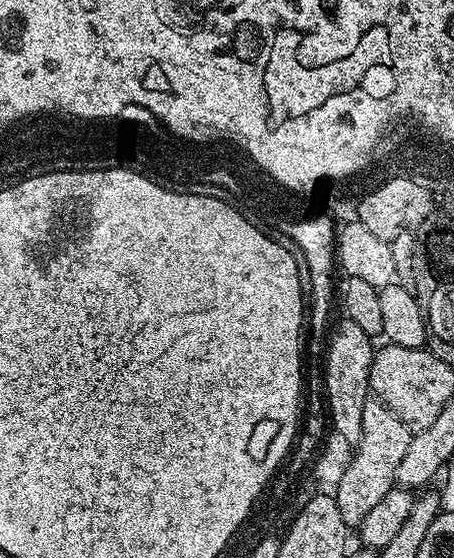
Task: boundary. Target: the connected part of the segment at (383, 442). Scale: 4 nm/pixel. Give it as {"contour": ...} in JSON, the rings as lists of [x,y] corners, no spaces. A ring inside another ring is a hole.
{"contour":[[[370,401],[364,410],[364,418],[362,424],[362,436],[353,453],[347,470],[343,474],[339,486],[334,494],[336,504],[341,504],[341,498],[377,498],[378,501],[383,500],[385,494],[396,485],[397,470],[401,460],[412,439],[412,431],[409,427],[402,424],[397,417],[389,413],[385,407],[380,406],[378,401]]]}

